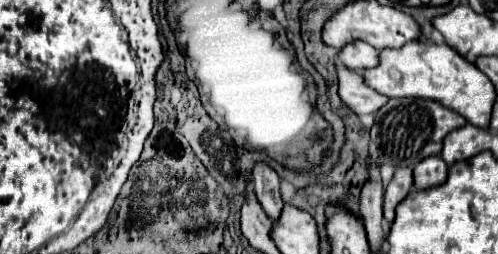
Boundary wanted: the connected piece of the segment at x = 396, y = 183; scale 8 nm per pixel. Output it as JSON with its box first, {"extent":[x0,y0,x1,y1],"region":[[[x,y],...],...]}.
{"extent":[384,168,412,224],"region":[[[396,168],[394,178],[390,180],[390,184],[386,186],[384,192],[384,218],[388,224],[392,224],[394,220],[394,208],[396,204],[410,192],[412,188],[412,168]]]}

